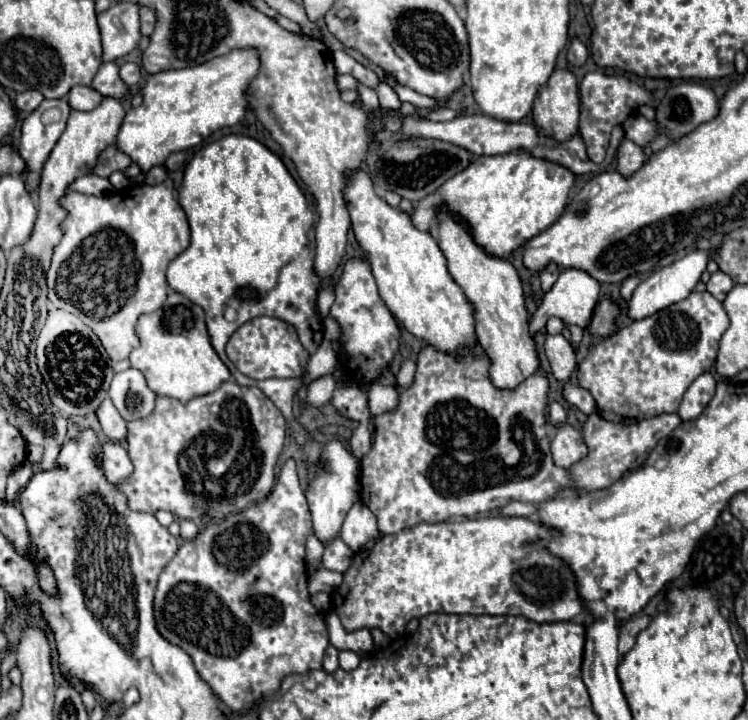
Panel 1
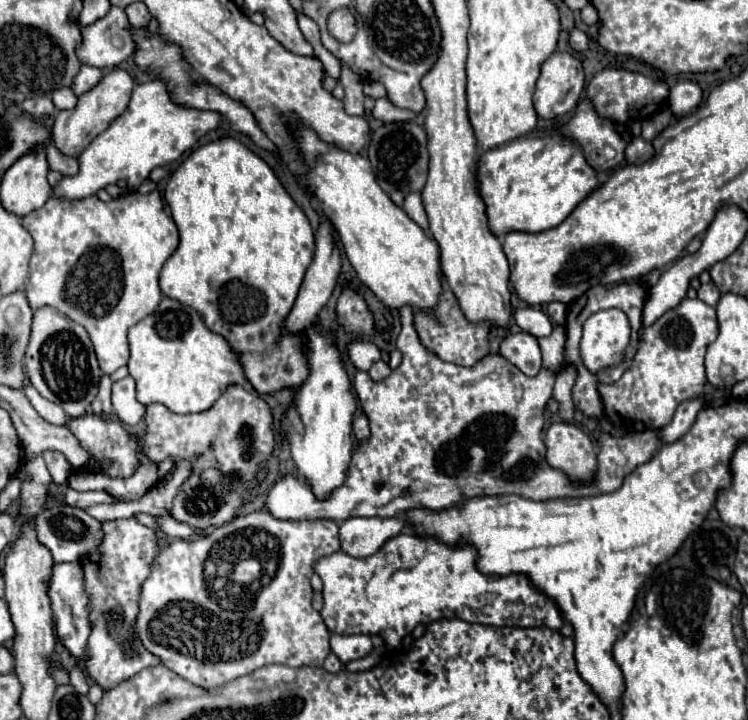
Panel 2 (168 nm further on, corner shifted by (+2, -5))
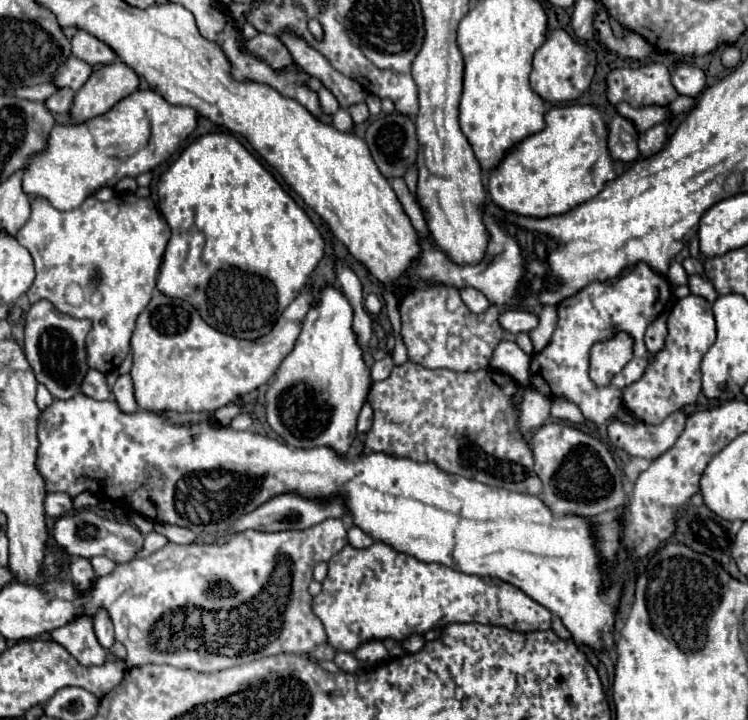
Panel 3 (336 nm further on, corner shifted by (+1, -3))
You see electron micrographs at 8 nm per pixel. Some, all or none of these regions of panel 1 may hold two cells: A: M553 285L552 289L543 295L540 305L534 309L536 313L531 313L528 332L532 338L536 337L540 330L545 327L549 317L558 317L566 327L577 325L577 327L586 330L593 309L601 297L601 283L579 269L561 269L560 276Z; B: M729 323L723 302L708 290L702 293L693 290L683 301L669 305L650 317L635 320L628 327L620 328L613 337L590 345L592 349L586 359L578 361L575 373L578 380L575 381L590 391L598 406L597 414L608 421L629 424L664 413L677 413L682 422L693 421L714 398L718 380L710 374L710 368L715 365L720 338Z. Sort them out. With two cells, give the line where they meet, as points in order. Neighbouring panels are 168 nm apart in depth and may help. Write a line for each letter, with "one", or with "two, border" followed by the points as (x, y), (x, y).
A: one
B: two, border (709, 372), (706, 371), (700, 374), (687, 387), (677, 412)

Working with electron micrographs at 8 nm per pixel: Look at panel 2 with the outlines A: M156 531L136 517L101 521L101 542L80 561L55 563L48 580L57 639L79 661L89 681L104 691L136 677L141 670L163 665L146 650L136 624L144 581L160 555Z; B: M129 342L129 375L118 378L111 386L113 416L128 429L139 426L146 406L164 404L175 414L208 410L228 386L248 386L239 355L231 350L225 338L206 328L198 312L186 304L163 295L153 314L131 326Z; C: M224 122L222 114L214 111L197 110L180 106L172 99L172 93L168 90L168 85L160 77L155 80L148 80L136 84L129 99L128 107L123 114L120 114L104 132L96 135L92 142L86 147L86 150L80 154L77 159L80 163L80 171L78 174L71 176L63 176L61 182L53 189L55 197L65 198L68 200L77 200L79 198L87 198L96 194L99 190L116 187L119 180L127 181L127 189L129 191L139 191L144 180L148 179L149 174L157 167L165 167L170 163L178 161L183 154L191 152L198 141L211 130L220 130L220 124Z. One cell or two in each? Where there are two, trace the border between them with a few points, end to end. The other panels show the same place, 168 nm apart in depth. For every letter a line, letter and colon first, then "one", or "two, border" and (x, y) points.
A: two, border (79, 561), (90, 628), (85, 654), (80, 662)
B: two, border (128, 375), (135, 382), (137, 399), (145, 406)
C: one

